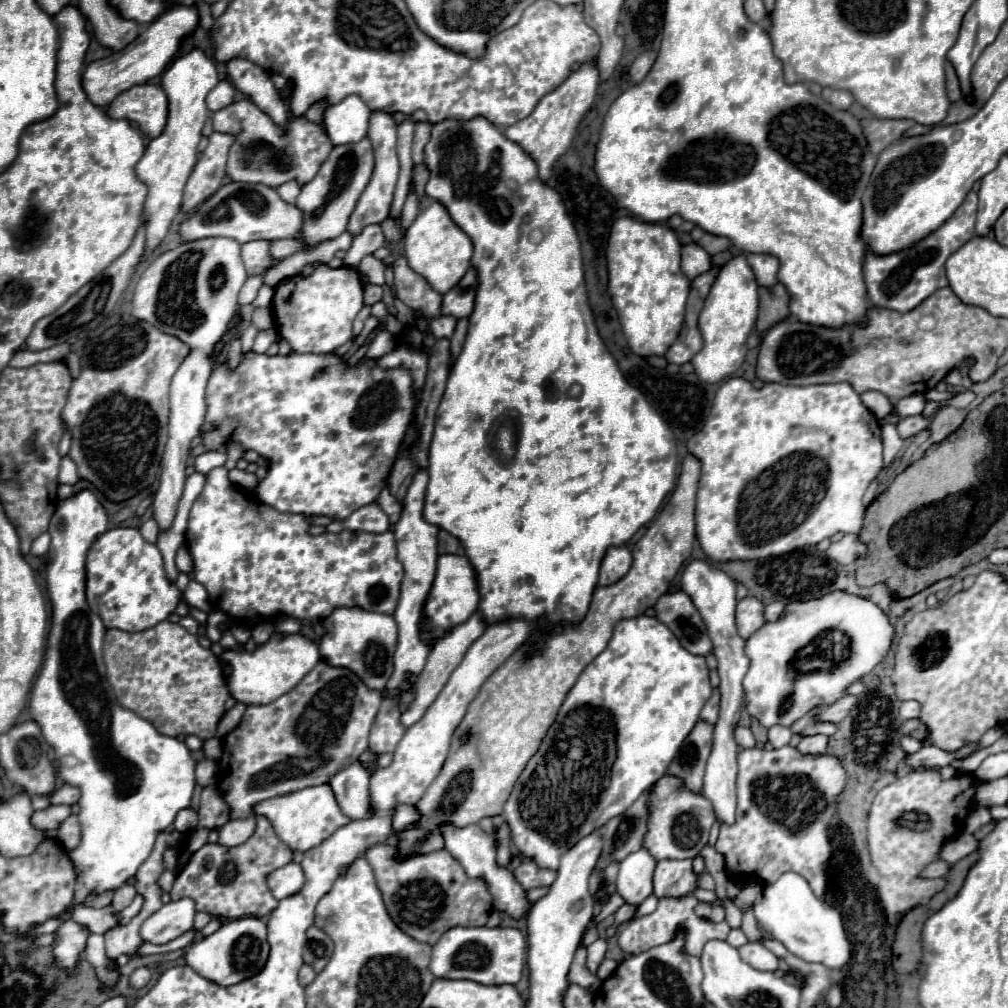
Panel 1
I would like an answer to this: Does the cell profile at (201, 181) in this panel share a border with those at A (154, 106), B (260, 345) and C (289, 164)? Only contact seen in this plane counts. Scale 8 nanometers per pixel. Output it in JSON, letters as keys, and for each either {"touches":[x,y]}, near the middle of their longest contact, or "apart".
{"A":"apart","B":"apart","C":{"touches":[226,133]}}

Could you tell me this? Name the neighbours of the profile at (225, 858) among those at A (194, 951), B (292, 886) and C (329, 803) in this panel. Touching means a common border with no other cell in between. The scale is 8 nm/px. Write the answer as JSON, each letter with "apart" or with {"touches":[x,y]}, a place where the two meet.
{"A":{"touches":[247,915]},"B":{"touches":[270,873]},"C":{"touches":[276,832]}}

